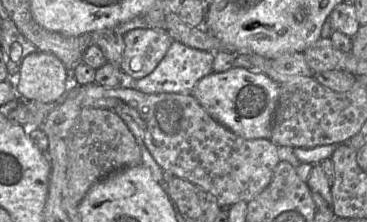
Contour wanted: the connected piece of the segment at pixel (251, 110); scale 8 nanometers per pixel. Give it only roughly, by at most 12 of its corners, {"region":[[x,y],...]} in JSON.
{"region":[[243,67],[192,95],[245,139],[270,139],[279,84]]}

